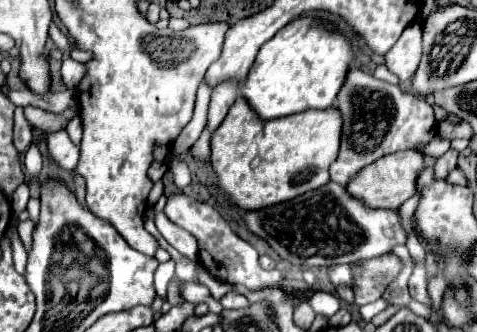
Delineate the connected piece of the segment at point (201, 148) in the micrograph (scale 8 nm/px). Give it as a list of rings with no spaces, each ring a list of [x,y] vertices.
[[[204,128],[201,133],[200,138],[196,140],[196,144],[192,146],[192,154],[196,156],[196,158],[202,158],[202,160],[208,160],[208,156],[210,156],[210,130],[208,128]]]

